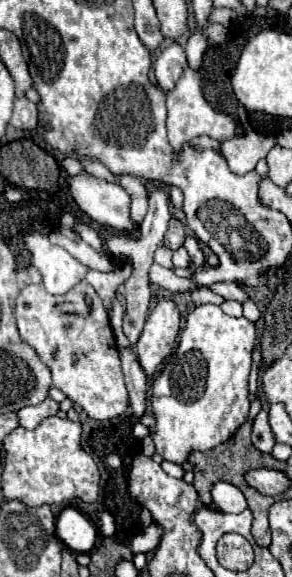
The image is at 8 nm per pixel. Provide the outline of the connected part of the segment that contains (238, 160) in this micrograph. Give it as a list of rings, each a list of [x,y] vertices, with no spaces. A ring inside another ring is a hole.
[[[247,134],[247,136],[233,136],[229,140],[221,142],[221,154],[225,156],[231,172],[245,174],[255,168],[255,164],[269,154],[269,150],[275,146],[273,136],[261,136],[261,134]]]

